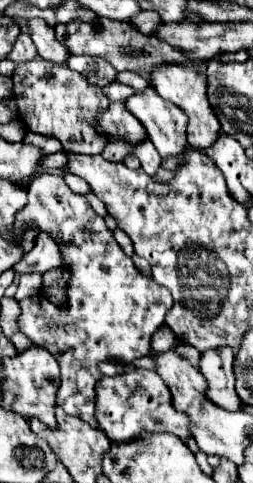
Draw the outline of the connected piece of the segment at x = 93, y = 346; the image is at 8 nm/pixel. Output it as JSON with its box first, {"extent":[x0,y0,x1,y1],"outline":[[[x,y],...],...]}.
{"extent":[17,172,173,428],"outline":[[[43,172],[39,174],[27,188],[29,202],[23,210],[17,214],[17,224],[23,222],[35,222],[41,232],[49,232],[61,248],[63,262],[71,268],[73,278],[69,284],[69,300],[67,306],[55,306],[47,300],[43,292],[21,300],[21,316],[19,316],[19,330],[35,344],[43,346],[47,352],[53,354],[53,358],[59,362],[61,368],[61,384],[57,390],[57,406],[61,406],[67,414],[79,416],[91,426],[97,428],[95,422],[95,384],[101,378],[101,372],[97,368],[97,362],[119,358],[125,362],[131,362],[135,358],[141,358],[149,354],[151,336],[153,332],[163,324],[167,310],[173,304],[171,292],[167,288],[161,288],[153,278],[143,276],[133,260],[121,250],[121,246],[115,242],[113,232],[105,226],[105,220],[95,214],[95,210],[89,206],[87,198],[81,194],[75,194],[65,184],[63,176]]]}

